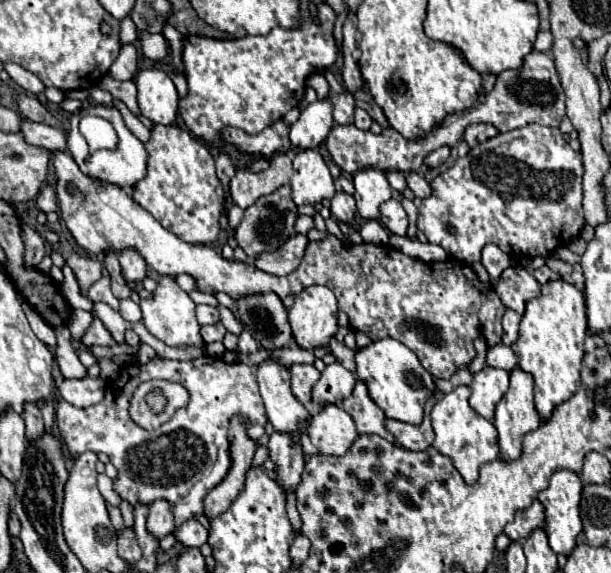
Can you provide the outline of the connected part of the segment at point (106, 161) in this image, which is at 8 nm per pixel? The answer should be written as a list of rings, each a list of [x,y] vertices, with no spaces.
[[[94,104],[94,106],[90,106],[86,112],[92,114],[92,116],[102,116],[104,120],[108,120],[108,122],[114,126],[114,130],[116,130],[116,134],[118,134],[118,138],[120,138],[118,150],[114,150],[114,152],[94,152],[92,156],[86,156],[84,138],[78,134],[78,122],[80,122],[80,118],[82,118],[82,114],[76,112],[76,114],[72,114],[72,118],[70,118],[70,126],[72,126],[72,128],[70,128],[70,134],[68,134],[68,148],[70,148],[72,158],[76,160],[76,164],[80,166],[80,170],[82,170],[84,174],[94,176],[94,178],[100,178],[100,180],[106,180],[106,182],[112,182],[112,184],[122,186],[122,188],[132,188],[132,186],[134,186],[138,180],[142,180],[144,174],[146,174],[146,150],[144,150],[144,144],[126,128],[124,118],[122,118],[122,114],[120,114],[120,110],[118,110],[116,106],[100,106],[100,104]]]

